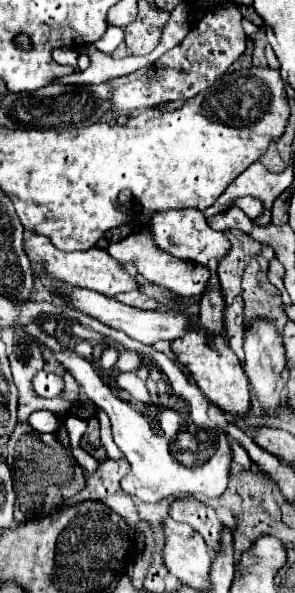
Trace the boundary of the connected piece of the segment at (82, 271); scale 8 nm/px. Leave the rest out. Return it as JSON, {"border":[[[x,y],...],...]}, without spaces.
{"border":[[[29,234],[25,238],[25,254],[31,262],[31,270],[37,278],[41,278],[41,274],[51,276],[57,282],[63,282],[67,286],[81,286],[81,288],[89,288],[95,292],[101,292],[105,296],[117,296],[121,292],[129,292],[137,288],[137,280],[133,276],[129,276],[125,272],[123,266],[117,266],[117,262],[113,262],[113,258],[109,258],[107,250],[101,248],[91,248],[91,250],[83,250],[83,252],[63,252],[57,250],[49,238],[41,236],[41,234]]]}

